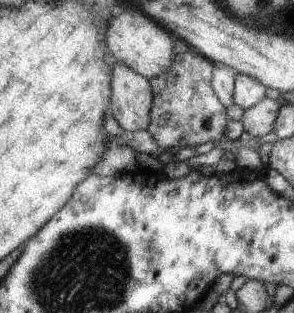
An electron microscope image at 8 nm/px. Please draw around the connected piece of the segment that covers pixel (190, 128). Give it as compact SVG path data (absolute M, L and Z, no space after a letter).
M195 52L176 54L173 65L165 73L150 79L154 93L153 120L147 131L160 146L159 151L175 152L216 140L216 147L236 152L238 158L235 162L238 168L265 173L266 161L260 158L260 154L255 149L241 147L239 139L223 142L227 112L211 88L211 76L213 76L213 68L207 57L199 56Z

